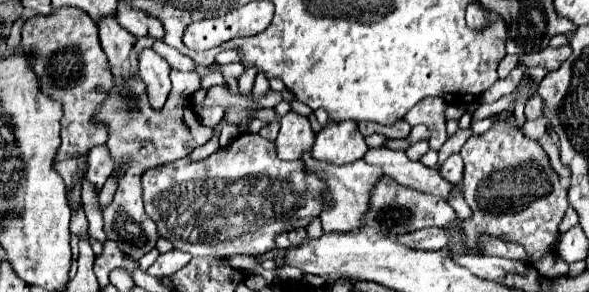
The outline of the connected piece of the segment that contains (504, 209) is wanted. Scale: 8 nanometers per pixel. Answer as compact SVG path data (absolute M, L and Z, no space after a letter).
M503 122L481 136L471 136L471 140L463 144L461 156L465 162L461 192L473 210L473 216L449 224L449 228L423 228L403 234L397 240L409 248L441 250L449 244L451 228L457 228L463 234L463 244L475 252L481 252L477 240L481 240L483 234L521 244L529 252L529 260L539 260L545 252L555 252L553 244L561 234L559 224L569 202L567 190L559 184L559 176L551 170L541 146L525 138L521 128Z

